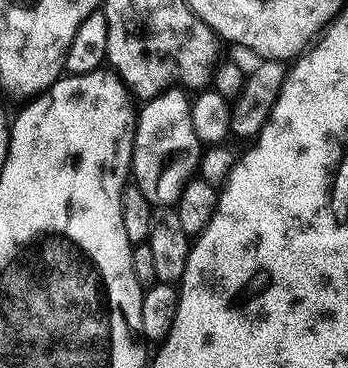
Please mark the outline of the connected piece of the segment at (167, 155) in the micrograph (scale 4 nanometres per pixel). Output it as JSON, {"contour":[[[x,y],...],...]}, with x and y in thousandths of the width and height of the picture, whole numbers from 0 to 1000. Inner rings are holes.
{"contour":[[[497,236],[477,242],[468,253],[457,253],[451,264],[437,264],[428,274],[417,274],[399,288],[391,313],[391,361],[379,370],[379,454],[374,470],[385,484],[388,503],[408,519],[408,530],[420,530],[420,541],[440,557],[440,563],[460,563],[460,557],[483,557],[471,563],[503,560],[506,546],[517,538],[517,524],[529,514],[529,500],[537,497],[537,492],[549,492],[557,473],[575,457],[578,413],[580,386],[569,378],[569,367],[557,356],[557,334],[552,332],[552,280],[543,255],[532,250],[526,239]]]}

